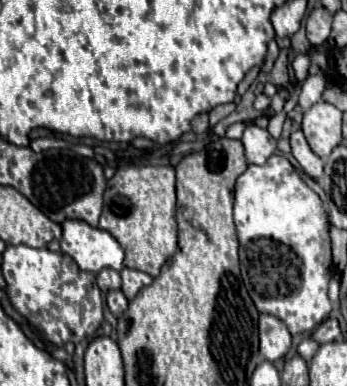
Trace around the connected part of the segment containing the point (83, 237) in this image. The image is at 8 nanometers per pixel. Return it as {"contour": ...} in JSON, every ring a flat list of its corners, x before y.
{"contour":[[65,220,61,228,61,252,69,254,81,270,97,274,103,268,123,268,123,250,107,230,93,228,83,220]]}

